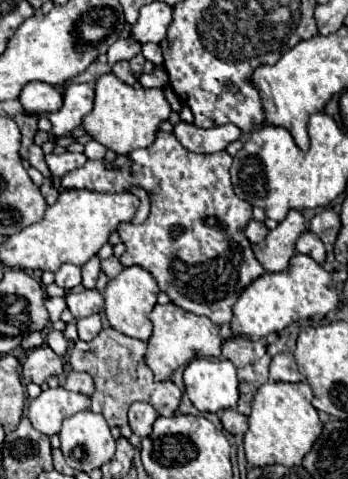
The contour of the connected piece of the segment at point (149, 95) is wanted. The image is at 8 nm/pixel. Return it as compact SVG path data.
M107 73L95 83L95 107L83 119L81 127L87 135L117 155L129 155L133 149L145 149L155 141L155 131L169 113L171 107L161 89L145 89L139 85L131 87L119 81L113 73Z

